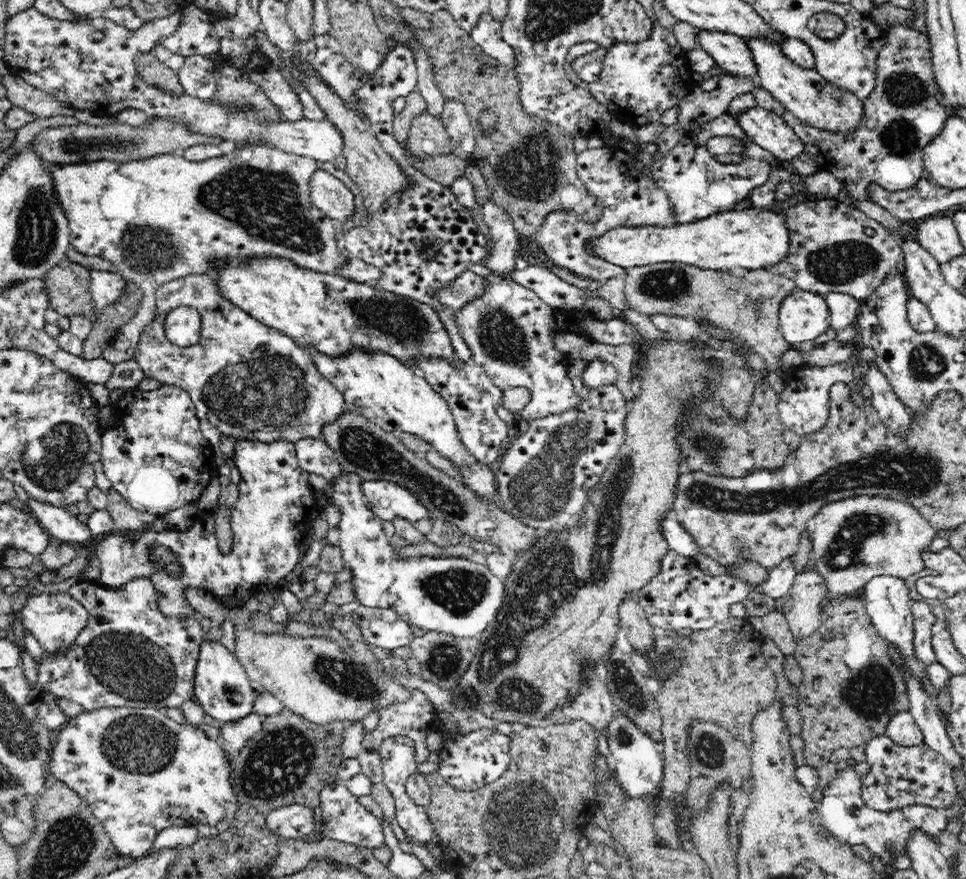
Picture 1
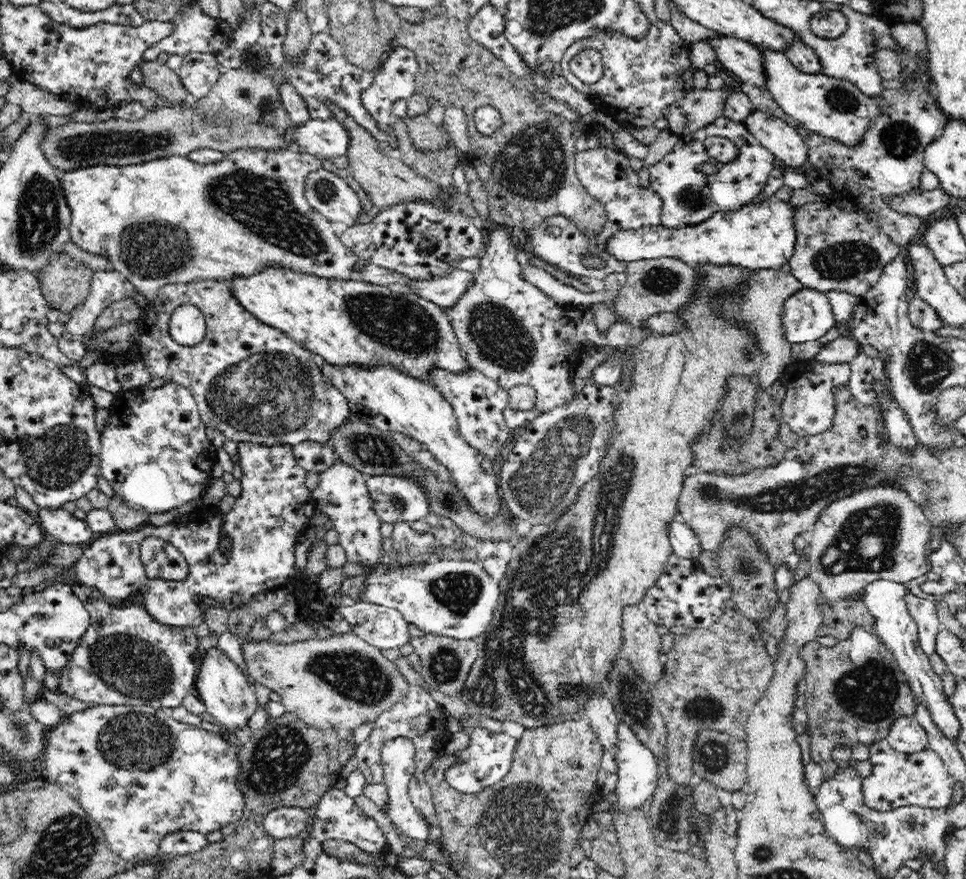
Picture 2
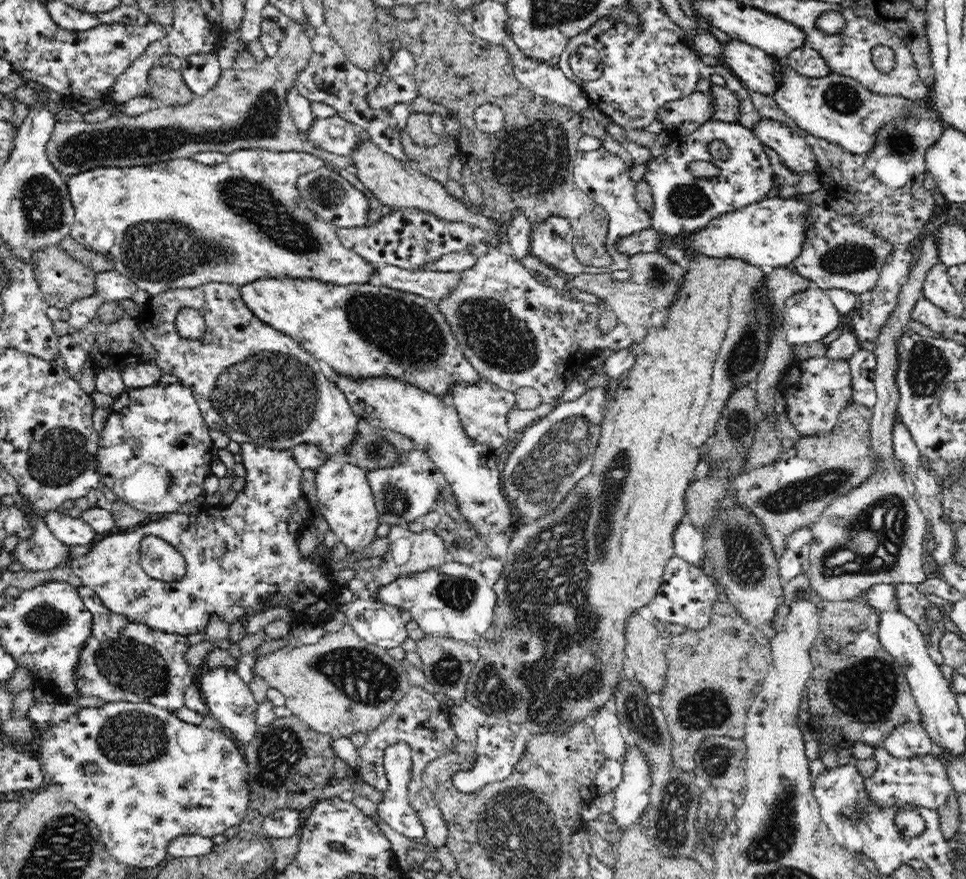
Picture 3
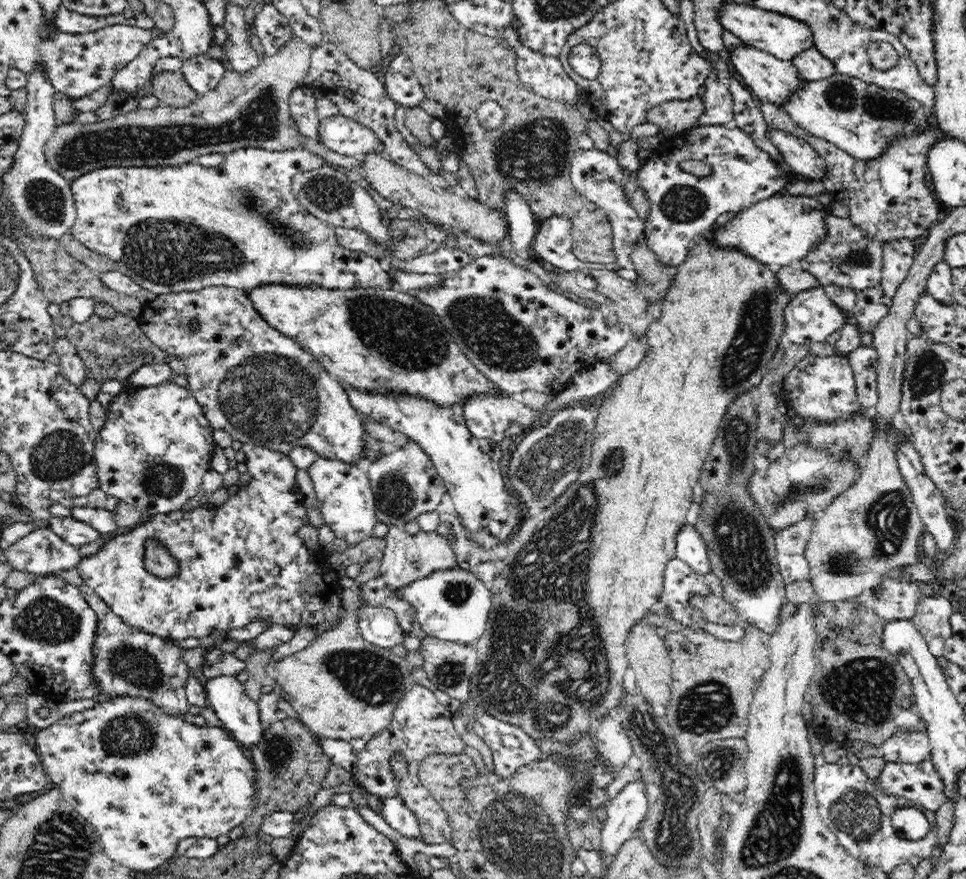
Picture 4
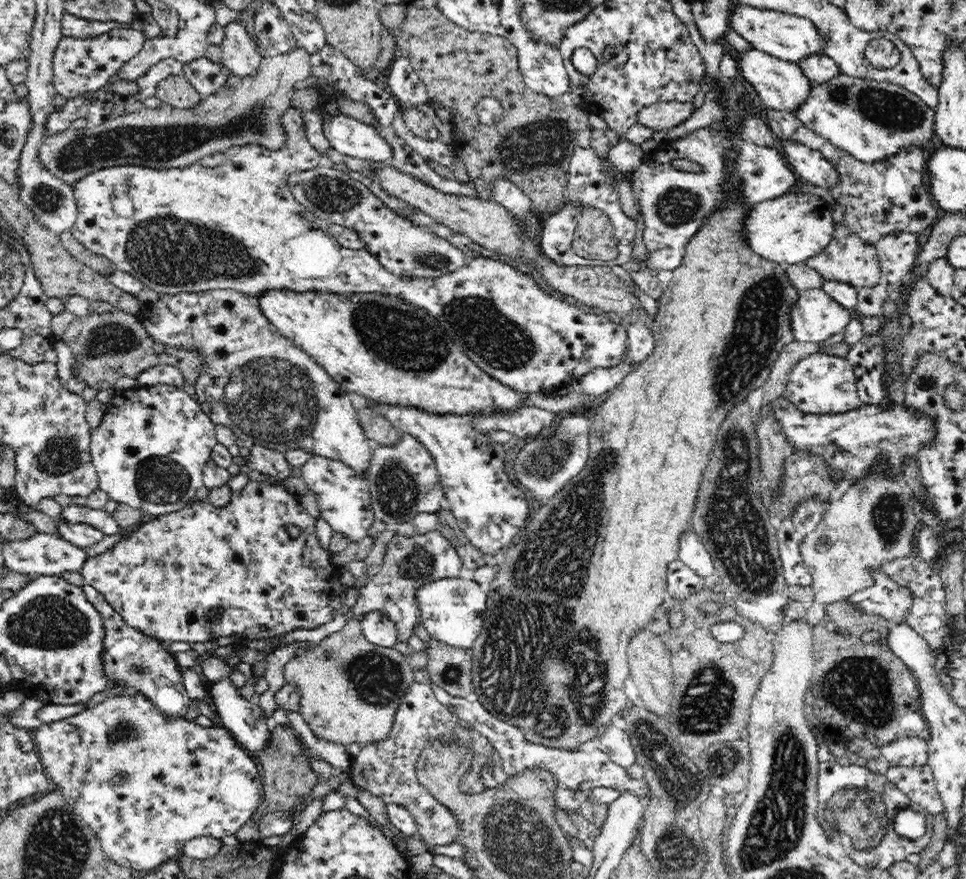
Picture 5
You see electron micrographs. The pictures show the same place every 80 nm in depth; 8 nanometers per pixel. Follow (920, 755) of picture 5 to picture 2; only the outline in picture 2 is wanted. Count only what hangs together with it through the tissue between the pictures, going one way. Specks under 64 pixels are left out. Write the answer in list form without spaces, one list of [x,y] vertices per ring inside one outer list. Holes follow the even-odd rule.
[[[900,718],[885,738],[888,745],[899,754],[916,754],[929,750],[928,731],[915,718]]]

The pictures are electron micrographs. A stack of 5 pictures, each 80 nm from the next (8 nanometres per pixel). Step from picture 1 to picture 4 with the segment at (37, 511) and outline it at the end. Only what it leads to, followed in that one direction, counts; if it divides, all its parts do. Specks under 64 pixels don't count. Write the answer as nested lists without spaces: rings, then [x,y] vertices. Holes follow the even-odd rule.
[[[52,517],[48,520],[51,529],[68,544],[75,547],[89,545],[96,542],[101,535],[93,526],[72,517]]]

